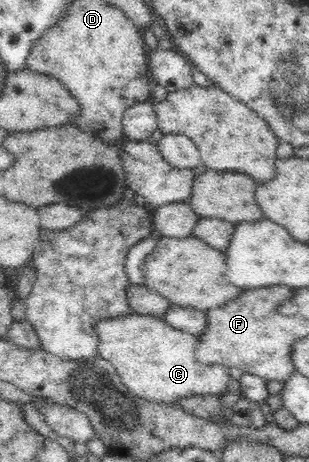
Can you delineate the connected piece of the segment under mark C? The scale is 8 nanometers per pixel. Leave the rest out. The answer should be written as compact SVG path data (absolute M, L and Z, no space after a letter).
M127 314L126 317L105 319L95 325L98 332L99 357L115 367L127 389L137 397L176 405L179 400L194 396L219 395L227 391L229 367L203 364L196 359L201 345L198 336L179 331L163 317Z

